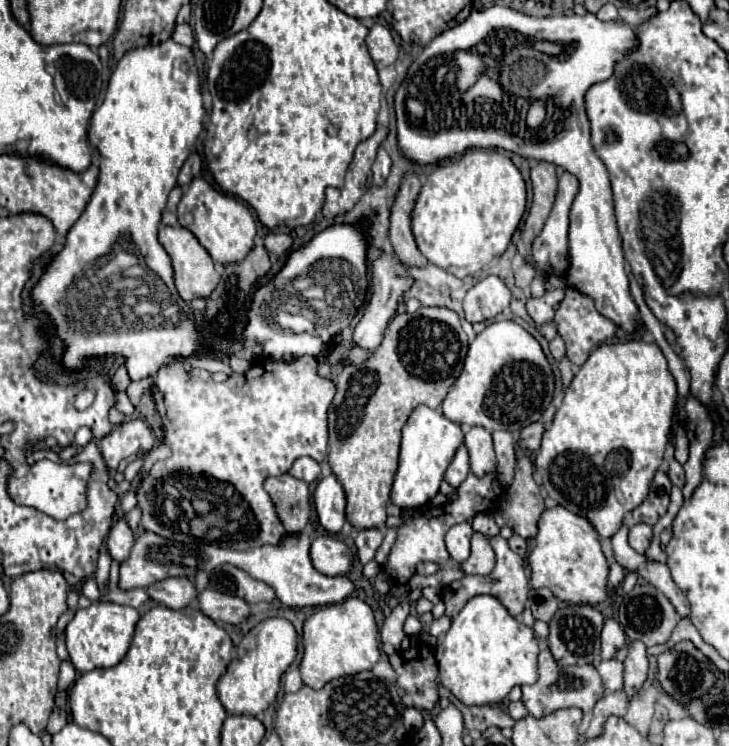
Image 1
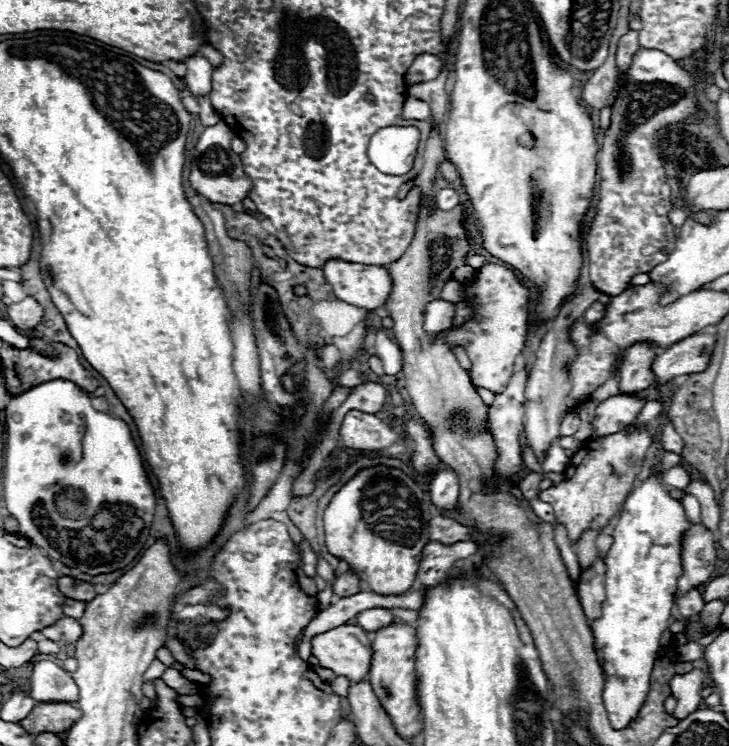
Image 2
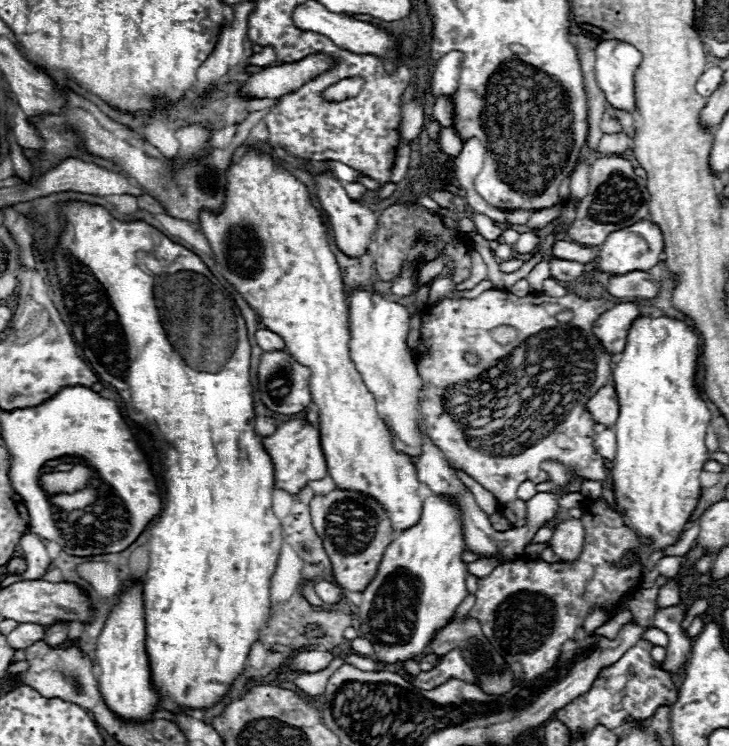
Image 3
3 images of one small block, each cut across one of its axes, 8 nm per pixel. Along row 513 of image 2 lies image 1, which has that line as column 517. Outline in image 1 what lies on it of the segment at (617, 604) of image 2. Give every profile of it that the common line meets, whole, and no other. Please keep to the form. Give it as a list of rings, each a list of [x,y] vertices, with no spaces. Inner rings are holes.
[[[482,594],[468,600],[468,604],[452,618],[450,630],[436,646],[436,662],[440,684],[448,688],[464,706],[498,704],[508,696],[512,686],[534,684],[538,680],[536,658],[540,646],[534,630],[516,622],[498,598]]]

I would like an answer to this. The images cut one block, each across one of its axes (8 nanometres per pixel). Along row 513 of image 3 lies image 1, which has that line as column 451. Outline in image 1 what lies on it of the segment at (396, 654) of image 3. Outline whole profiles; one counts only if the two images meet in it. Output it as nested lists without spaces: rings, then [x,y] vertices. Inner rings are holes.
[[[418,406],[402,428],[400,464],[394,478],[390,502],[400,510],[422,508],[426,502],[430,502],[438,494],[440,482],[444,480],[444,472],[454,458],[456,448],[462,444],[462,438],[464,434],[460,426],[450,422],[442,412],[432,410],[428,406]]]

